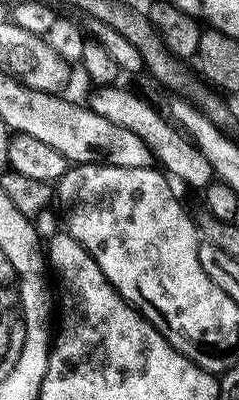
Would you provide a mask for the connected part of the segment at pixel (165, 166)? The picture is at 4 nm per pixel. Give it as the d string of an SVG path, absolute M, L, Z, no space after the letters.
M92 86L91 96L85 99L86 106L95 111L97 117L105 117L108 121L113 121L113 125L121 125L129 129L129 133L141 137L141 141L149 145L154 162L172 180L180 179L181 182L188 183L191 187L206 188L207 184L212 182L213 172L205 153L170 118L167 120L149 100L142 99L135 91L126 91L123 87L111 86Z

